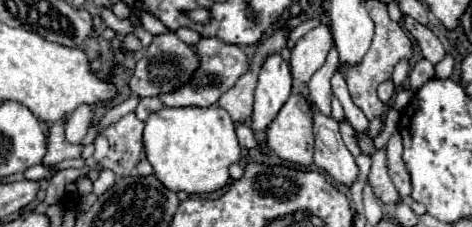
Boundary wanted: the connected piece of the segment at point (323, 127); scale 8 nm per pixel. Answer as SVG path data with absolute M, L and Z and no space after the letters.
M312 101L310 111L314 127L314 163L328 171L334 181L350 187L358 175L358 167L352 153L342 143L338 123L332 117L322 115Z

